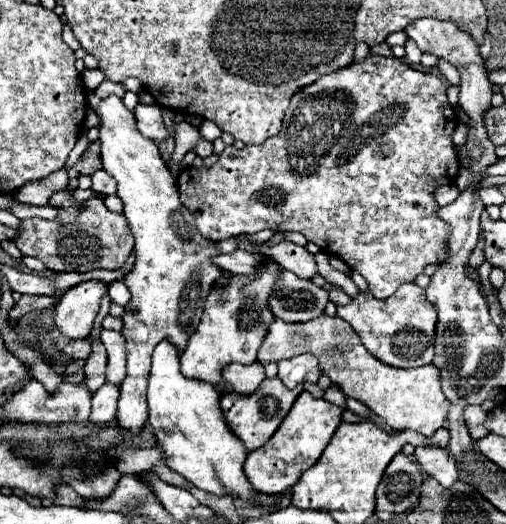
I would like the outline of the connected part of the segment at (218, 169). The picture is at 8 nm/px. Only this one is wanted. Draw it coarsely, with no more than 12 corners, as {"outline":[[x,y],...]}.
{"outline":[[370,54],[182,170],[214,242],[300,232],[376,298],[444,260],[448,82]]}

